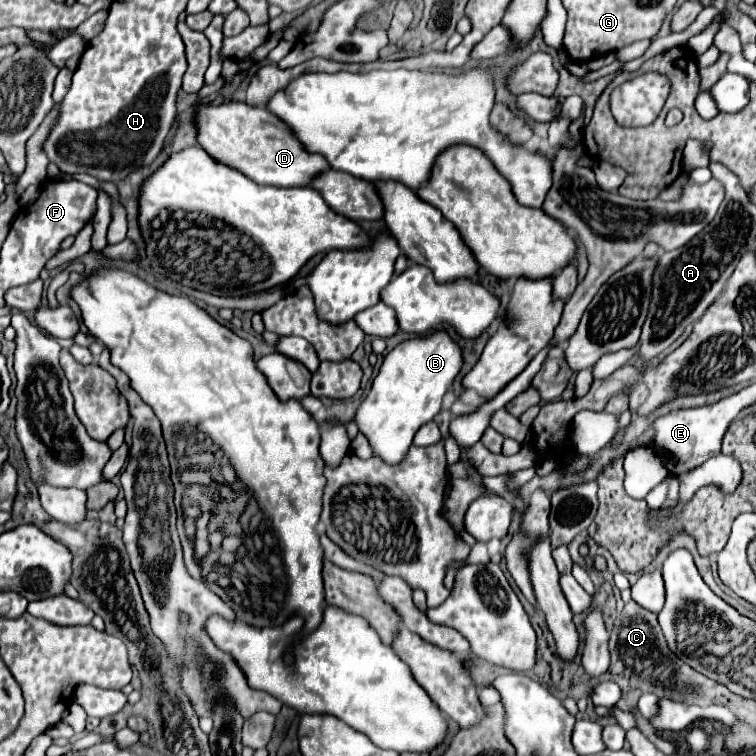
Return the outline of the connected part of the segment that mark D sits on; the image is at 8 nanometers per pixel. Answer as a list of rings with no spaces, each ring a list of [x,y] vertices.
[[[236,100],[220,104],[220,106],[198,106],[196,124],[198,124],[198,144],[206,152],[210,152],[210,156],[214,156],[218,162],[224,162],[224,164],[240,170],[242,174],[246,174],[248,178],[252,178],[258,184],[268,184],[268,186],[310,186],[316,176],[330,170],[330,164],[326,164],[322,154],[308,152],[300,144],[296,134],[288,128],[288,124],[278,120],[278,116],[268,112],[264,106],[252,108],[252,106],[248,106],[244,102],[236,102]]]

